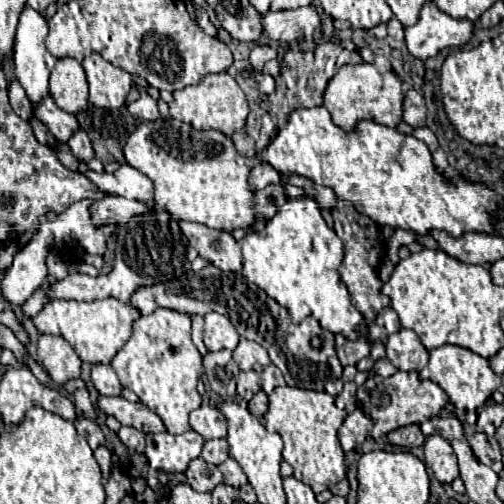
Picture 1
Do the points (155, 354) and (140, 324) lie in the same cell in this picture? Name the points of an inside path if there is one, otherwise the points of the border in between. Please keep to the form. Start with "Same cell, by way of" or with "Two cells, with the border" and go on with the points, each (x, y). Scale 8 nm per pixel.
Same cell, by way of (142, 340)

